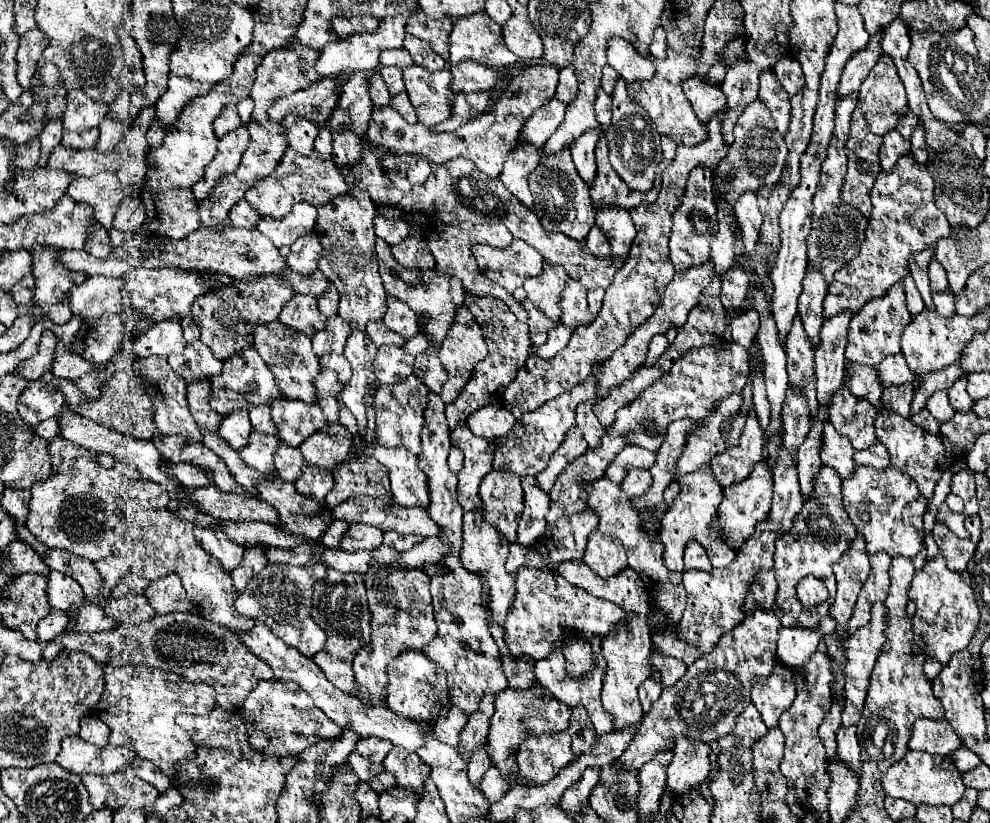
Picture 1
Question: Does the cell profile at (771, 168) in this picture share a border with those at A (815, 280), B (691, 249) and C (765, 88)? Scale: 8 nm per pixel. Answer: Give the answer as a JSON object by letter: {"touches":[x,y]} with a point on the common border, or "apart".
{"A":"apart","B":{"touches":[711,183]},"C":{"touches":[772,116]}}

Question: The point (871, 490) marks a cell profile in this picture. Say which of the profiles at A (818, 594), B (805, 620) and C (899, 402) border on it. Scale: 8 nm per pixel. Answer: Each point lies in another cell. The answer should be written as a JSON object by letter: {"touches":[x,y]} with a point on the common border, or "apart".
{"A":"apart","B":{"touches":[845,508]},"C":"apart"}

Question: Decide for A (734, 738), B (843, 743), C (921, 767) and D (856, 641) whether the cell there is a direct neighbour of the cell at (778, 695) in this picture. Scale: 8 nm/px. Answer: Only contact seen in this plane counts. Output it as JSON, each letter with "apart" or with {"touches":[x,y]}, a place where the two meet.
{"A":{"touches":[759,715]},"B":"apart","C":"apart","D":"apart"}

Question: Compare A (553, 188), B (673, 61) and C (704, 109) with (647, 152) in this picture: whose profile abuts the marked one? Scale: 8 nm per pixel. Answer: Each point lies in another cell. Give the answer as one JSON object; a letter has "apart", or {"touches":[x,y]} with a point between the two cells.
{"A":"apart","B":{"touches":[642,108]},"C":"apart"}

